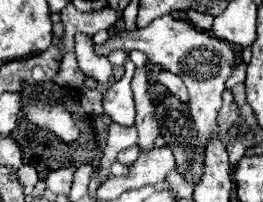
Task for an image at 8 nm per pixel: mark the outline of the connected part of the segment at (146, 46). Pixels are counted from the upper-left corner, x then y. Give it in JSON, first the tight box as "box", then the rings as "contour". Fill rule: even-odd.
{"box":[94,16,236,186],"contour":[[[160,16],[158,20],[154,20],[146,28],[136,28],[132,32],[122,32],[122,34],[112,34],[104,44],[94,44],[94,52],[100,56],[108,56],[112,50],[124,50],[124,52],[140,50],[148,56],[150,64],[156,64],[162,70],[168,70],[168,72],[180,76],[182,82],[186,84],[186,88],[190,92],[190,114],[192,114],[196,128],[198,128],[200,152],[196,152],[194,162],[190,164],[190,168],[194,168],[192,176],[190,178],[184,176],[184,180],[194,186],[198,182],[198,176],[202,176],[204,146],[206,146],[206,140],[210,138],[210,134],[216,130],[214,124],[216,124],[218,110],[222,106],[222,92],[226,90],[224,84],[226,84],[226,78],[230,76],[234,64],[236,64],[236,52],[224,40],[210,36],[210,32],[202,32],[202,30],[194,28],[190,22],[174,20],[172,16]]]}

